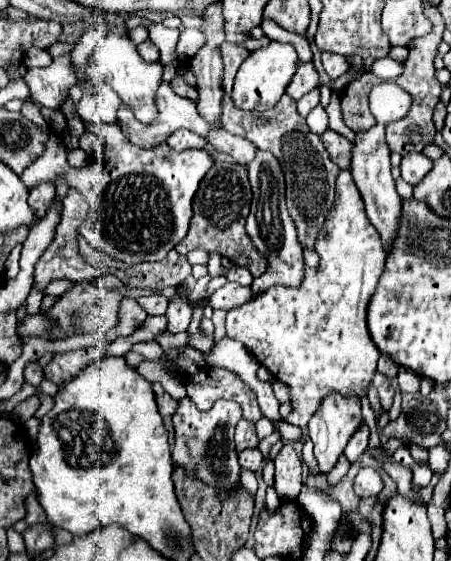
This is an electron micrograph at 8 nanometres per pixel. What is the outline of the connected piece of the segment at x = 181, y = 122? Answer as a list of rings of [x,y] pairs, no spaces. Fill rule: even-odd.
[[[161,83],[159,91],[157,91],[157,107],[159,107],[159,115],[153,123],[141,123],[133,117],[133,111],[127,109],[127,107],[119,107],[119,113],[117,113],[117,121],[123,129],[123,133],[129,137],[129,141],[133,141],[137,147],[141,149],[149,149],[149,147],[155,147],[157,143],[163,143],[175,129],[189,129],[201,137],[205,137],[209,131],[217,131],[221,129],[219,123],[209,123],[207,119],[201,117],[201,113],[197,113],[197,101],[191,101],[191,99],[181,99],[177,93],[171,91],[171,87],[167,83]]]

